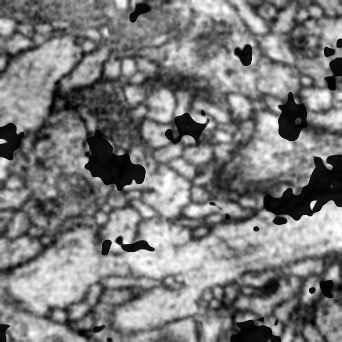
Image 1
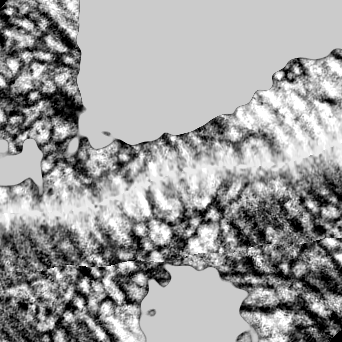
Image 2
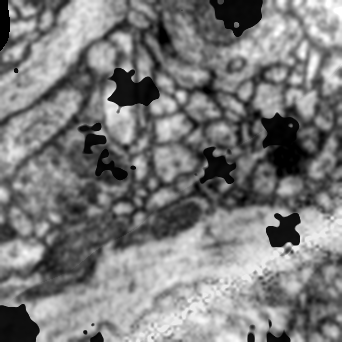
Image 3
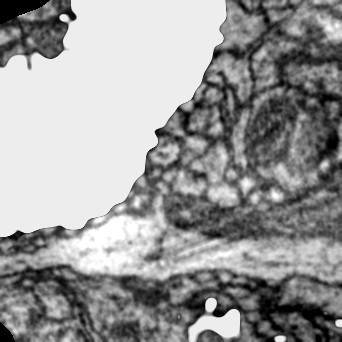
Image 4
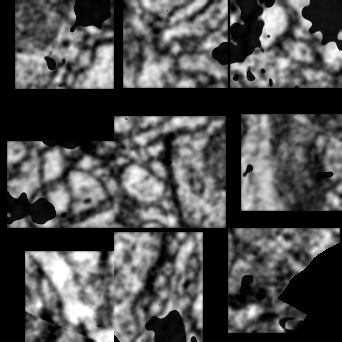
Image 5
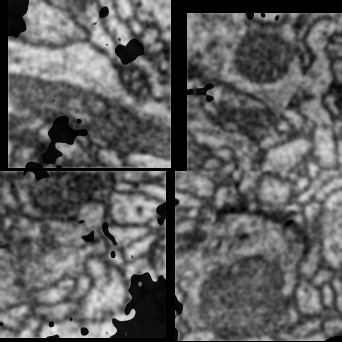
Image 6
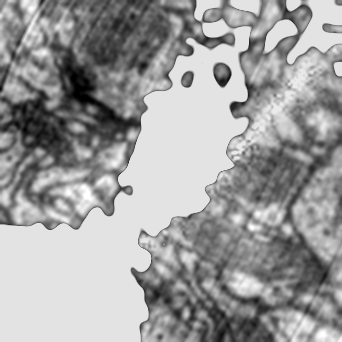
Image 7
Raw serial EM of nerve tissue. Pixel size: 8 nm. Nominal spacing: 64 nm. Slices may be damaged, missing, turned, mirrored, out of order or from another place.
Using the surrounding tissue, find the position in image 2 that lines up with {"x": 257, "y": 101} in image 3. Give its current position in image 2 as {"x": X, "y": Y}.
{"x": 116, "y": 168}

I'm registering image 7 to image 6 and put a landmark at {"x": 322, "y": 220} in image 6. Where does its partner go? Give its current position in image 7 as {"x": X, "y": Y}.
{"x": 53, "y": 91}

